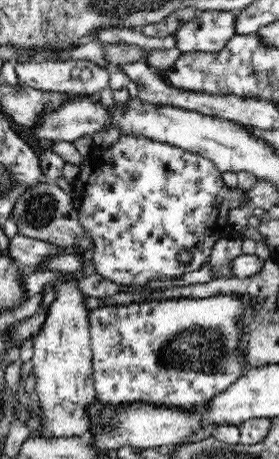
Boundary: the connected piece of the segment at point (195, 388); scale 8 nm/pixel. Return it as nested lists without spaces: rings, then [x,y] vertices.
[[[232,294],[111,304],[90,310],[89,333],[96,401],[102,407],[130,407],[138,402],[174,407],[178,411],[208,407],[213,396],[224,392],[249,369],[238,352],[238,326],[244,314],[246,303]]]

